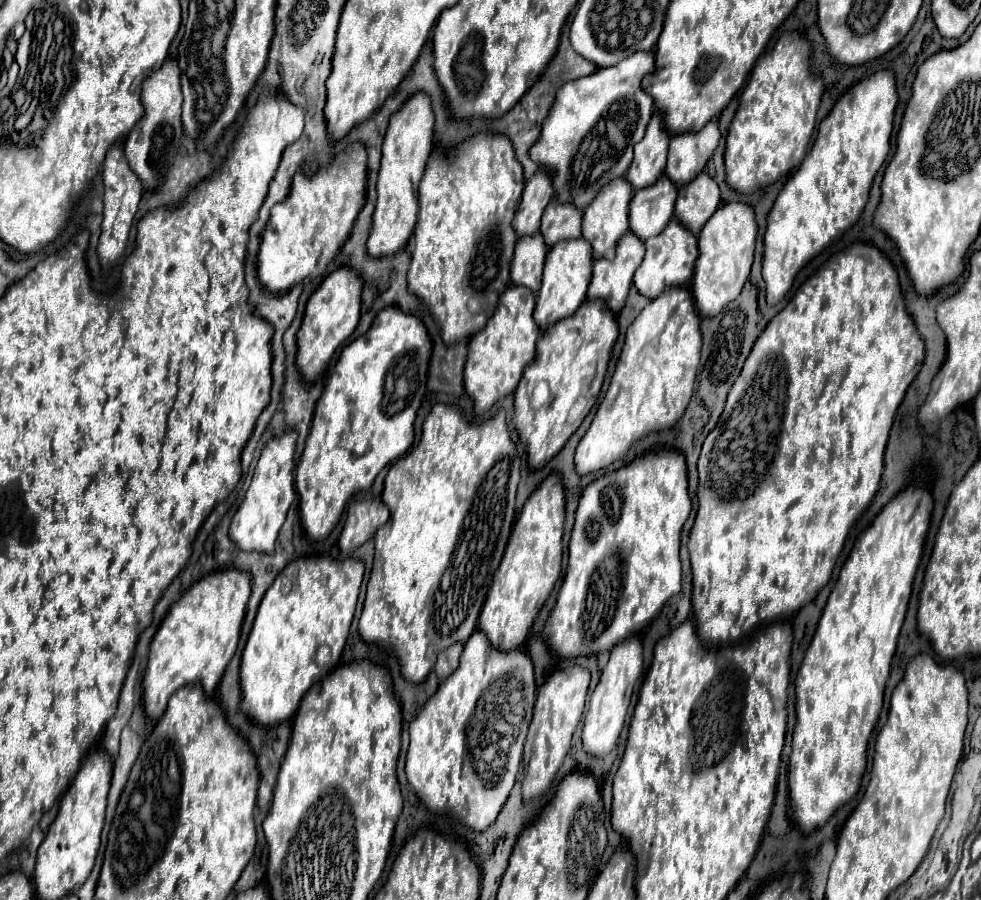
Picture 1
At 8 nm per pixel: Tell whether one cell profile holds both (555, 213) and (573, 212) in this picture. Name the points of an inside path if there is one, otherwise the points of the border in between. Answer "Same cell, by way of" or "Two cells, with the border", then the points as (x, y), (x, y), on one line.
Same cell, by way of (564, 212)

